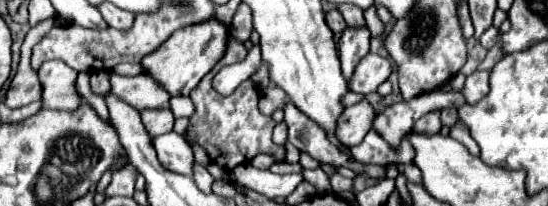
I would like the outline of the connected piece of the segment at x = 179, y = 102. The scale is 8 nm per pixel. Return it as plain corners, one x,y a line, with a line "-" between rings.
171,97
169,109
175,117
189,117
193,113
193,103
189,97

